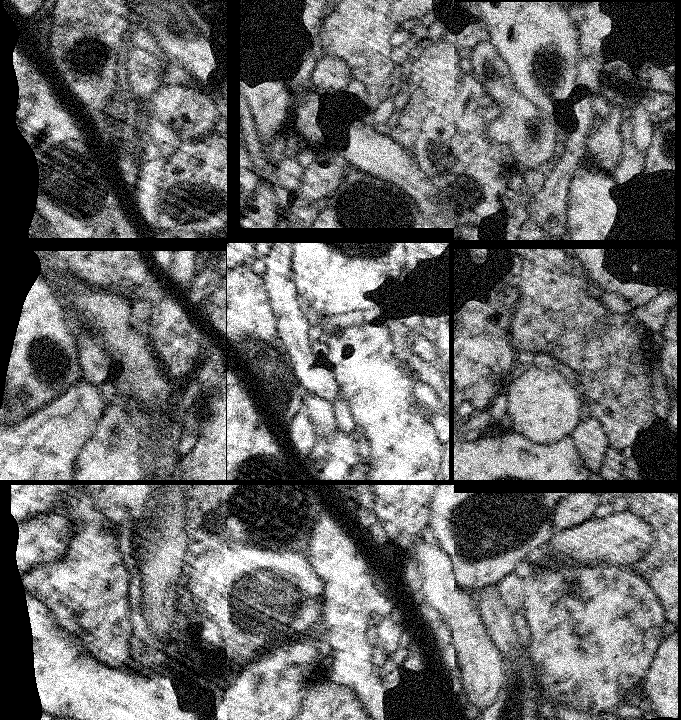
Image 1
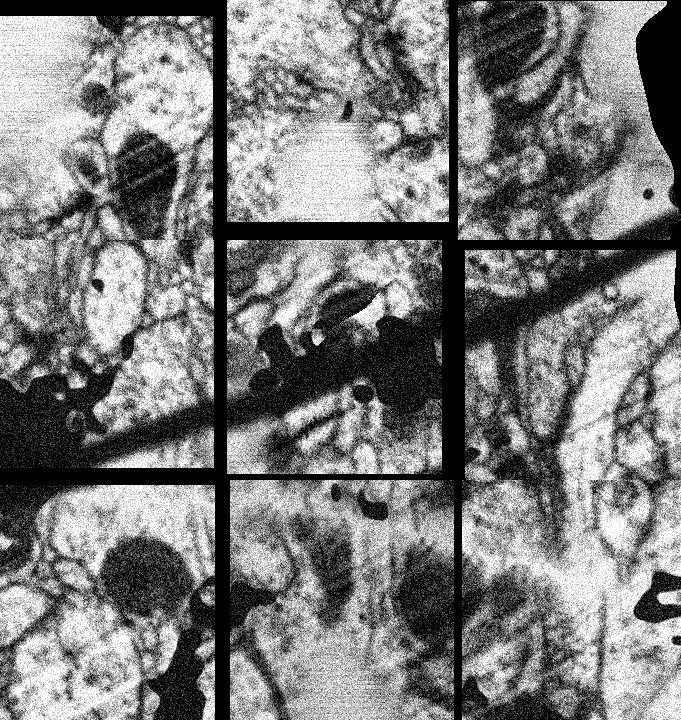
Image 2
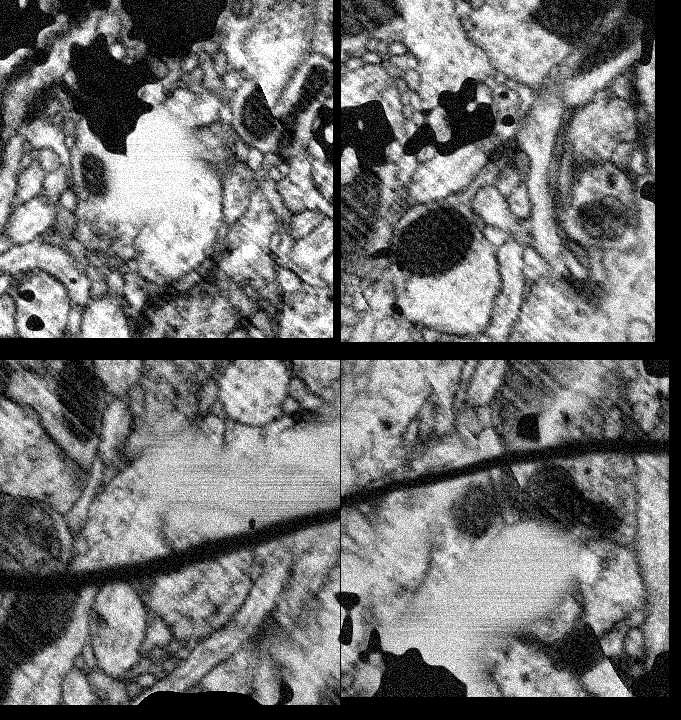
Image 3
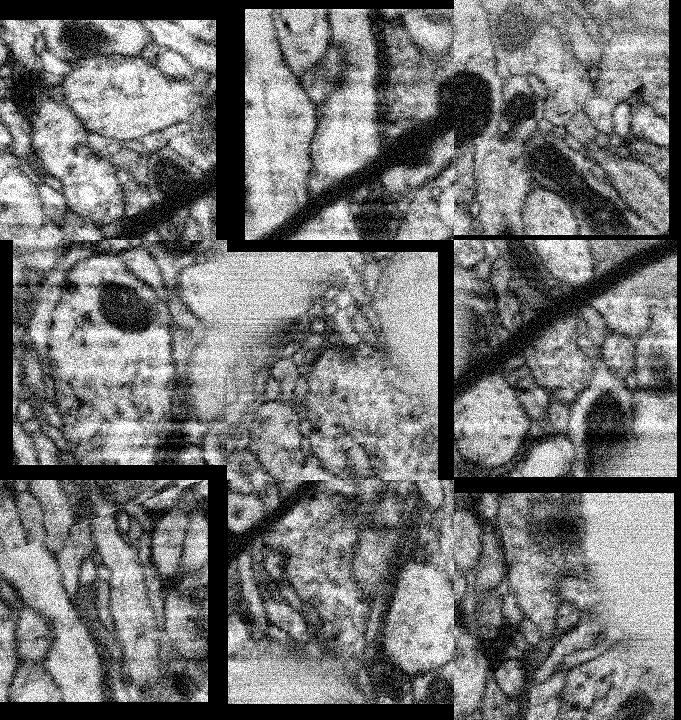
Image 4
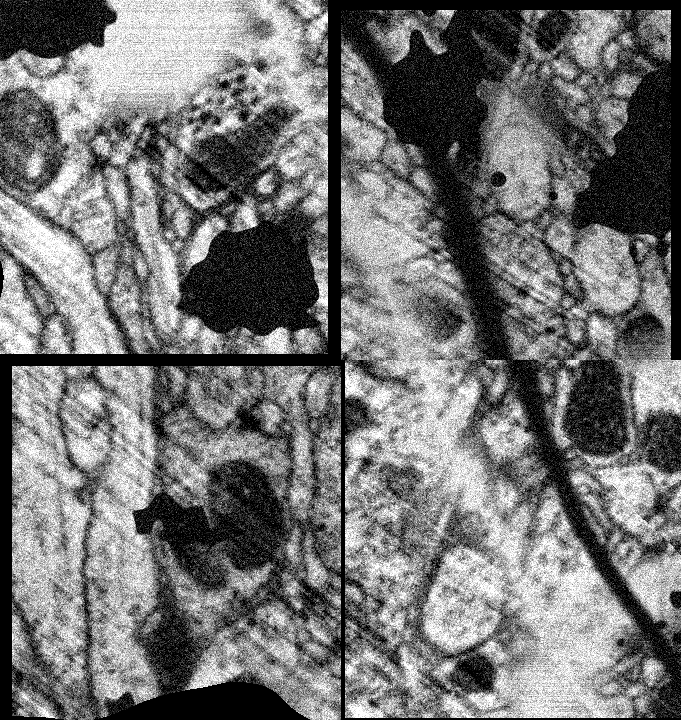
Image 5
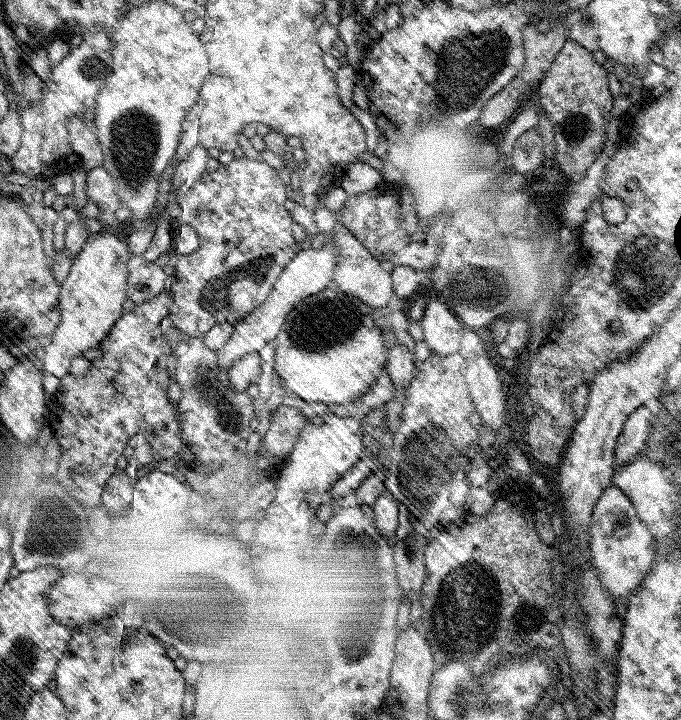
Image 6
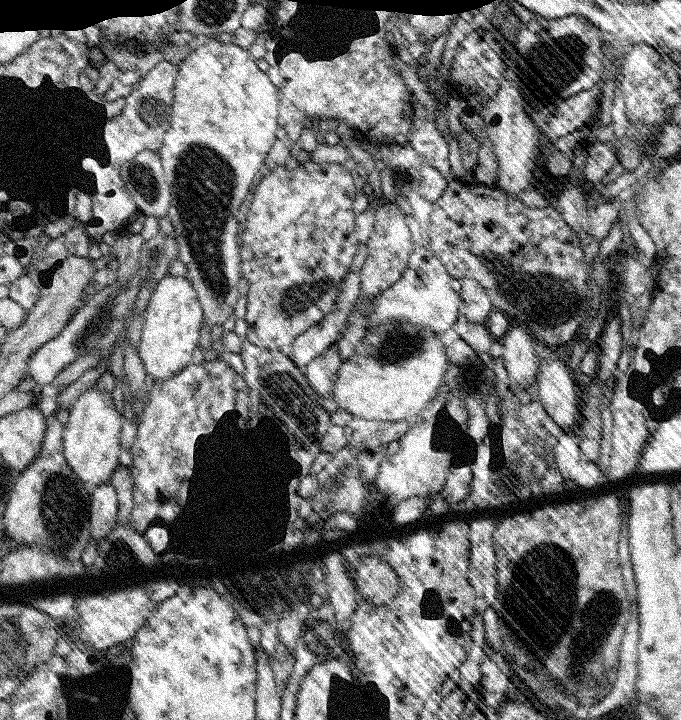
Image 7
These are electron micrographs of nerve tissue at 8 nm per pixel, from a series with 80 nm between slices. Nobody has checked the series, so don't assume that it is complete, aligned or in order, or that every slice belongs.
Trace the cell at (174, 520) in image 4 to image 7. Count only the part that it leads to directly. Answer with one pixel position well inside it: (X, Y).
(555, 391)

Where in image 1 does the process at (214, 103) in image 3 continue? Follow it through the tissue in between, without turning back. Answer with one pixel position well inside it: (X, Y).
(606, 145)

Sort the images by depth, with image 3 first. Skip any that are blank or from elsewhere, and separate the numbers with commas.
3, 1, 6, 2, 7, 5, 4

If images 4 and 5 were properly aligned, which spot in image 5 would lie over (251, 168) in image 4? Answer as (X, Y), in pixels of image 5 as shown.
(28, 554)

